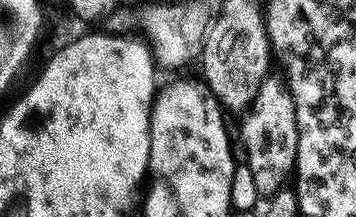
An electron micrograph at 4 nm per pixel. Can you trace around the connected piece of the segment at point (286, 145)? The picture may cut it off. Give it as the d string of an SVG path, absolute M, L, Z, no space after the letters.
M268 74L257 88L256 97L243 113L244 121L240 124L240 140L244 143L243 163L248 165L250 174L254 174L254 186L258 186L261 197L268 198L281 189L284 179L289 179L296 164L298 154L298 122L294 98L288 89L288 81L283 75Z

